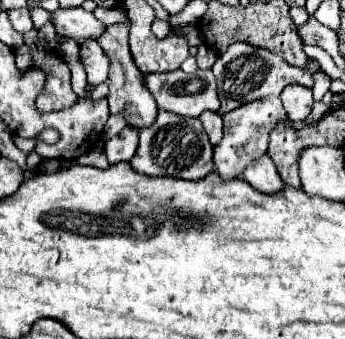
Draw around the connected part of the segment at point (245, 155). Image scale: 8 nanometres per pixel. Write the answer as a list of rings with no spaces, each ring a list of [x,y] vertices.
[[[263,98],[263,100],[255,100],[255,102],[249,102],[245,106],[239,106],[237,110],[229,112],[223,116],[223,122],[225,122],[225,132],[223,132],[223,138],[221,142],[215,146],[213,150],[213,162],[215,162],[215,172],[223,178],[223,180],[235,180],[235,178],[241,178],[245,166],[255,160],[257,156],[265,154],[267,152],[267,142],[269,142],[269,134],[273,130],[273,126],[277,124],[277,120],[284,119],[293,126],[293,128],[299,130],[317,122],[323,115],[328,112],[329,106],[322,101],[316,101],[312,106],[311,114],[301,121],[293,122],[287,118],[286,112],[283,108],[283,104],[279,98]]]

